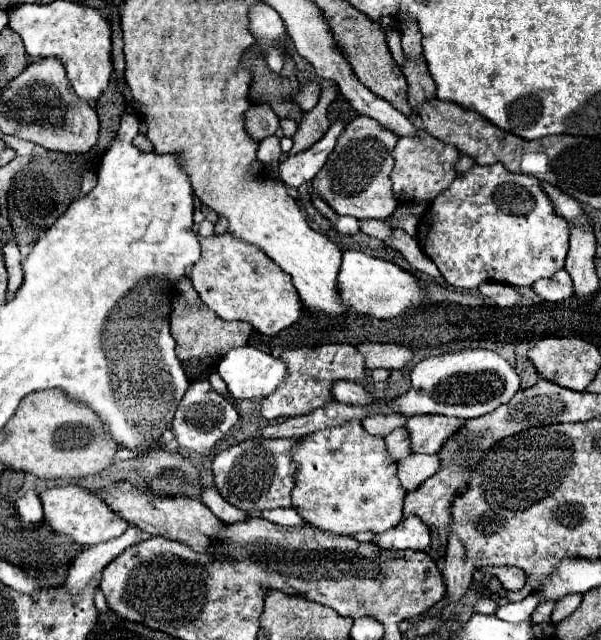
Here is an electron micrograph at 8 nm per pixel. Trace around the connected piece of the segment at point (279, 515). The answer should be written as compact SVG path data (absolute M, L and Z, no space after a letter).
M277 508L277 510L267 510L265 514L261 514L263 518L279 524L279 526L299 526L301 524L301 516L295 508Z

